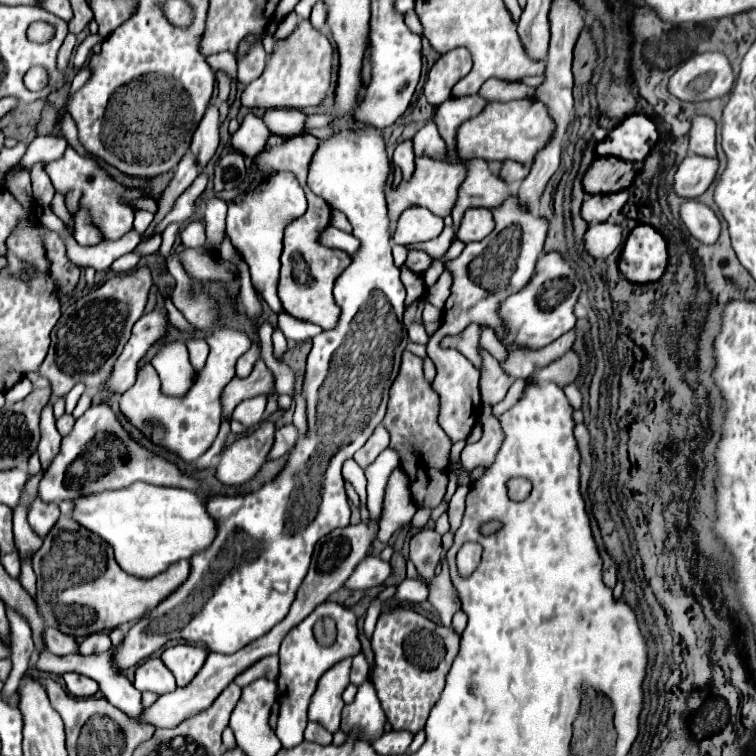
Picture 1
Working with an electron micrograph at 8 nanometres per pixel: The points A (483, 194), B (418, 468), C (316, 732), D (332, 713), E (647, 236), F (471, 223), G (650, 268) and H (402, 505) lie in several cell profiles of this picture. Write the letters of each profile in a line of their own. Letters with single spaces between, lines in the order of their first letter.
A
B
C
D
E G
F
H

